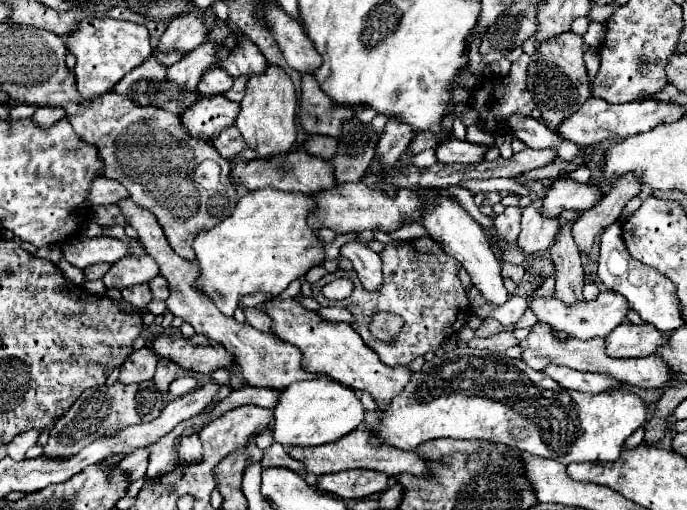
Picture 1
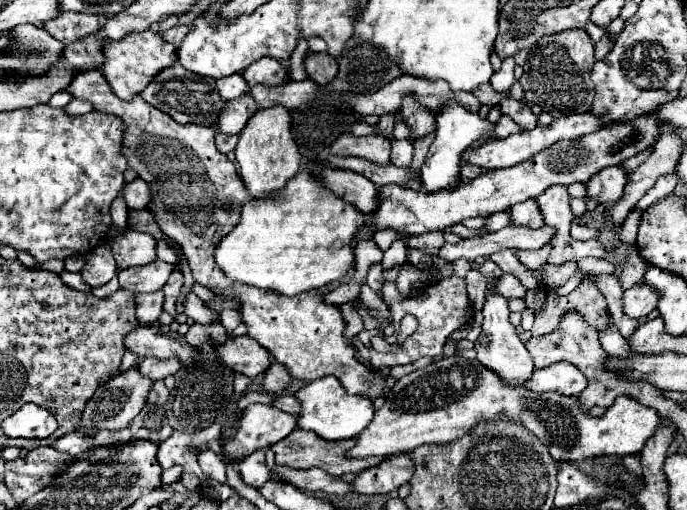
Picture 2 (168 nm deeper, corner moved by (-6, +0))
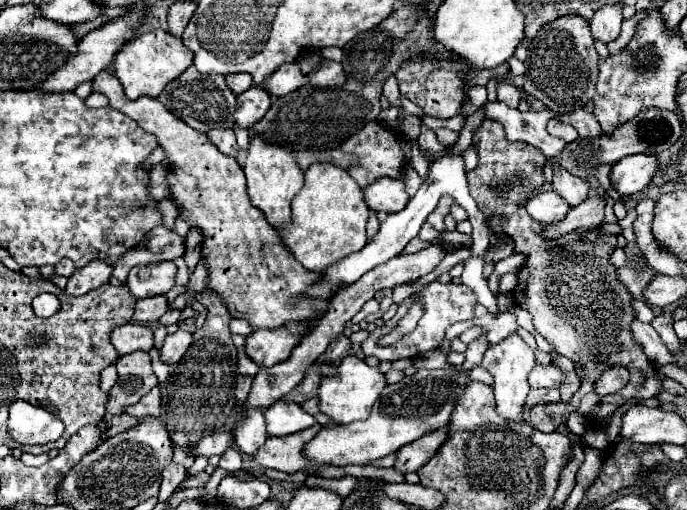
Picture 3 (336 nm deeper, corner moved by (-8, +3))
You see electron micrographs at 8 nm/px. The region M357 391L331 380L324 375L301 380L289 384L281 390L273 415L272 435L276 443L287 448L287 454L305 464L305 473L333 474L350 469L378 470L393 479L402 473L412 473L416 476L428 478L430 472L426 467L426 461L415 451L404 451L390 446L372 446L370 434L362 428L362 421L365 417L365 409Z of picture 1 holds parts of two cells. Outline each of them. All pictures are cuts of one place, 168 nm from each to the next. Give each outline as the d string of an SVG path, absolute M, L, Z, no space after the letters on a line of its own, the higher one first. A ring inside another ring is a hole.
M324 375L289 384L281 390L273 415L272 435L285 448L307 448L340 441L362 428L365 409L357 391Z
M364 428L353 430L347 437L340 441L321 446L309 446L307 448L287 448L287 454L305 464L305 473L333 474L350 469L378 470L393 479L402 473L412 473L416 476L428 478L430 472L426 467L426 461L415 451L404 451L390 446L372 446L370 434Z

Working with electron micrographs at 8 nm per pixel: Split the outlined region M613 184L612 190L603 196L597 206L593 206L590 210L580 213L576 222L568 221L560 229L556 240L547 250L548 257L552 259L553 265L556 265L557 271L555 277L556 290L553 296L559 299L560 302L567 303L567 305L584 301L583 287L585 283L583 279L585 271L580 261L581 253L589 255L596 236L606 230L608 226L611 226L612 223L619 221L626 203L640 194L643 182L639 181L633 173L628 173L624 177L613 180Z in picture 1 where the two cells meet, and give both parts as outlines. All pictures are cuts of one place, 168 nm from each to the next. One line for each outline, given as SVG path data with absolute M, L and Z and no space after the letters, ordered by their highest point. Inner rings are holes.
M628 173L624 177L613 180L613 184L612 190L603 196L597 206L593 206L590 210L580 213L578 220L573 223L571 234L580 253L590 254L596 236L606 230L608 226L611 226L612 223L619 221L626 203L628 203L631 198L635 198L640 194L643 182L639 181L633 173Z
M568 221L557 234L556 240L547 250L548 257L556 265L556 290L554 298L567 305L584 301L583 281L585 271L581 264L581 253L571 234L572 221Z

